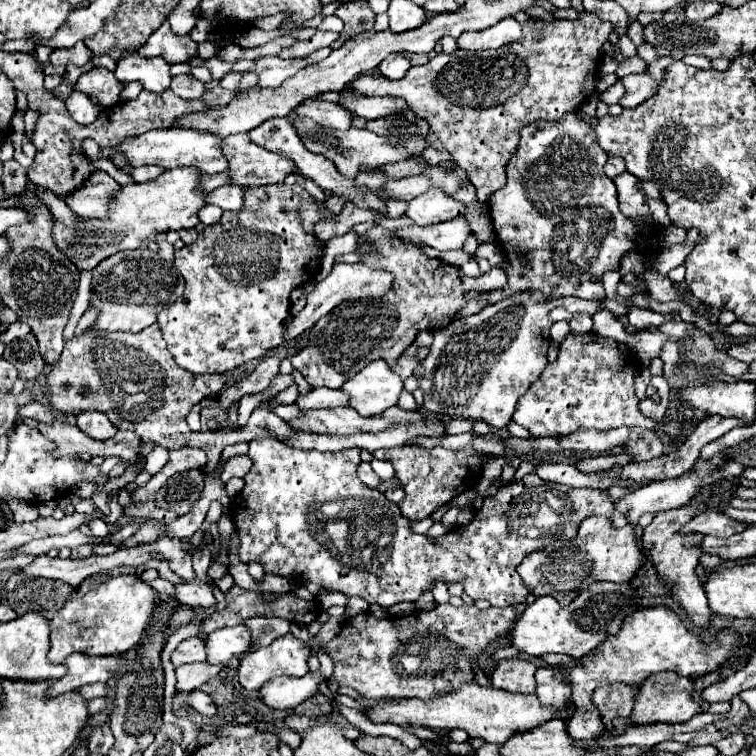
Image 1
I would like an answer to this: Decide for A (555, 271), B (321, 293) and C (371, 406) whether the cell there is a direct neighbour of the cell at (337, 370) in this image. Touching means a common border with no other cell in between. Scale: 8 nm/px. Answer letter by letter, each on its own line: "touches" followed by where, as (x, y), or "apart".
A: touches (488, 290)
B: touches (362, 298)
C: touches (363, 368)

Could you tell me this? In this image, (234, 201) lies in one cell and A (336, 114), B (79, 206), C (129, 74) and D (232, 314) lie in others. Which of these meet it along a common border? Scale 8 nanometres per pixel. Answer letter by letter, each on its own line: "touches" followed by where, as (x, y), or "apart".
A: apart
B: apart
C: apart
D: touches (241, 204)

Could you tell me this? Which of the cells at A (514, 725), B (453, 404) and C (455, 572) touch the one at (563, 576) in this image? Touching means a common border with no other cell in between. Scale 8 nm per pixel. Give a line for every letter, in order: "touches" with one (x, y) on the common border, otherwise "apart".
A: apart
B: apart
C: touches (550, 542)

